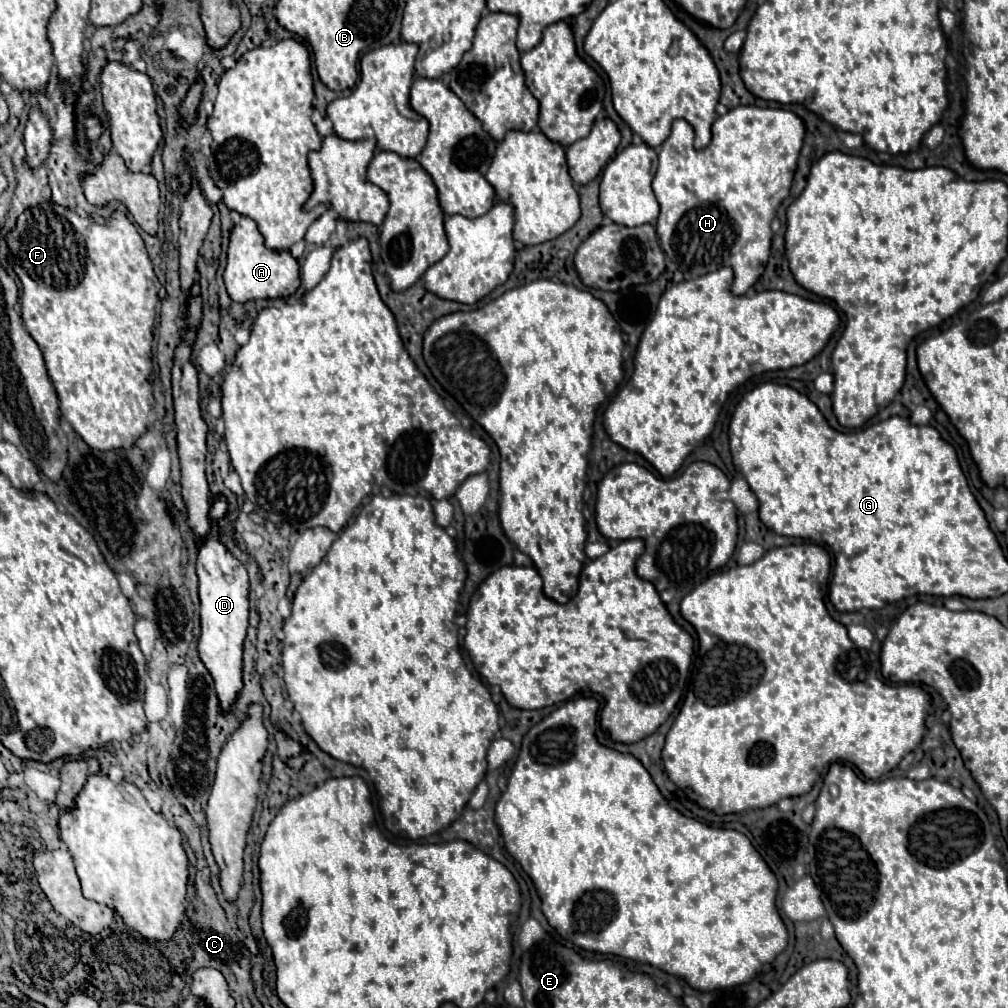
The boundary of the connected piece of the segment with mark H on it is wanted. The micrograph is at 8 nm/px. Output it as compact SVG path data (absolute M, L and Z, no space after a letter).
M738 106L728 110L724 116L718 116L714 122L714 134L712 134L712 142L702 148L702 150L694 150L692 142L694 142L694 130L686 120L674 120L672 124L672 132L666 138L666 142L660 146L658 150L658 170L656 176L652 180L652 188L656 194L656 200L660 204L660 216L656 220L656 234L660 238L660 246L664 250L664 254L688 276L702 276L708 272L714 272L722 266L730 266L734 270L734 284L732 284L732 294L734 296L742 296L764 272L764 266L768 262L770 256L770 240L772 240L772 230L770 230L770 222L774 218L776 208L780 206L780 202L788 196L790 192L790 184L792 184L792 176L796 170L796 160L802 148L802 138L804 138L804 122L790 110L782 110L782 108L758 108L758 106Z

